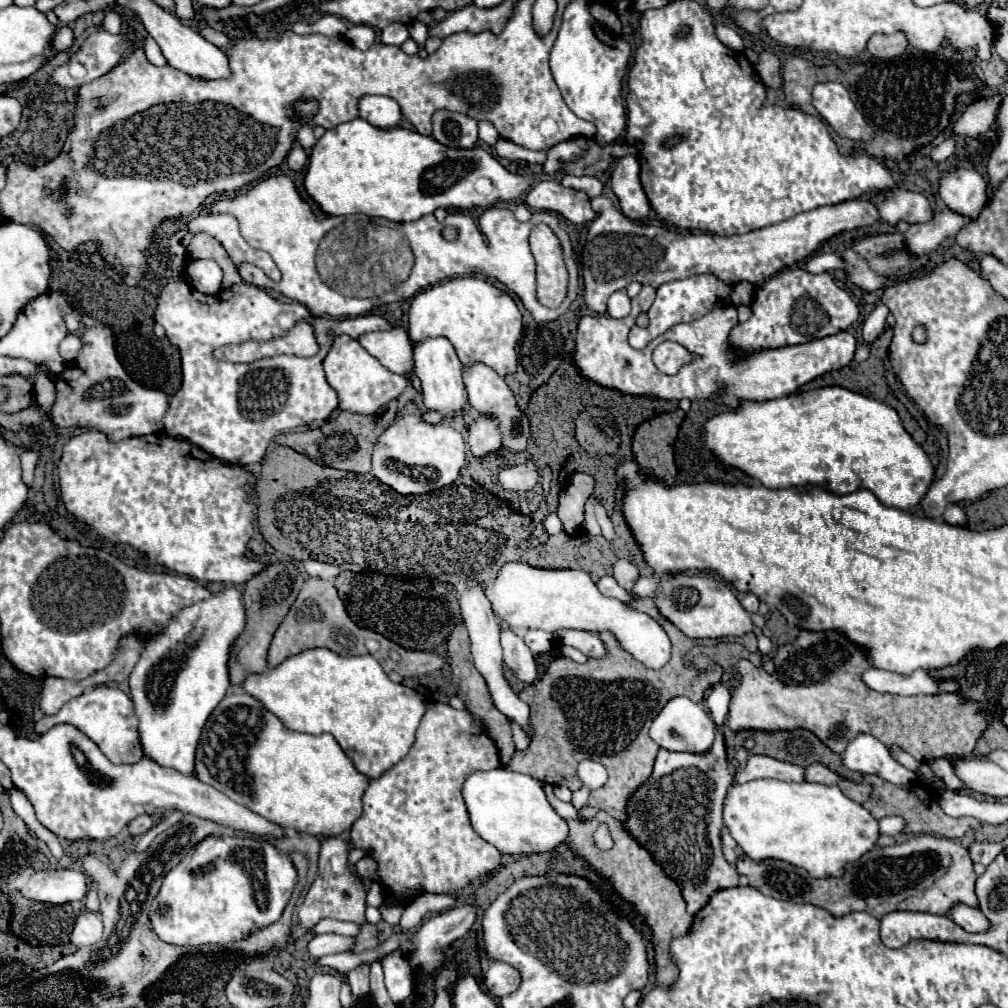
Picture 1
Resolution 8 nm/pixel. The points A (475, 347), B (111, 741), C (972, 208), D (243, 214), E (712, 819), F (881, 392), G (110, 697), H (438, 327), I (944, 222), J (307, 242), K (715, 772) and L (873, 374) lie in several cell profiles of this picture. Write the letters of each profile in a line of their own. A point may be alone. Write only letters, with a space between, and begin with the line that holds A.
A H
B G
C
D J
E K
F L
I

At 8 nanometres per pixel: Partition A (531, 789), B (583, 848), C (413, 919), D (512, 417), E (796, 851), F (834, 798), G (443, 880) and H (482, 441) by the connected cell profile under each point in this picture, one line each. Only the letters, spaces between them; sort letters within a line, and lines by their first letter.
A
B
C
D
E F
G
H

